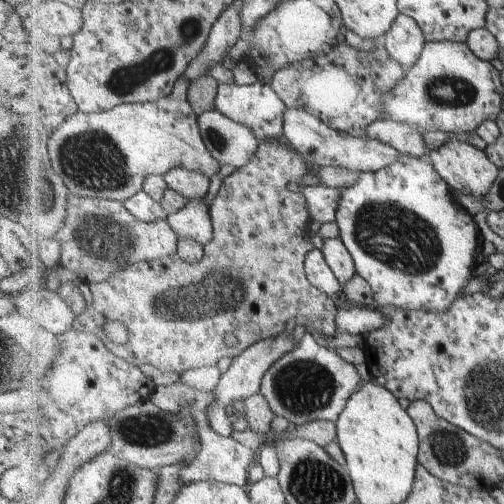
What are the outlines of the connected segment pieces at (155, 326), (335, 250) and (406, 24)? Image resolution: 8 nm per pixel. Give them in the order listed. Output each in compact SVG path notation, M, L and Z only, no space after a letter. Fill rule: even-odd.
M277 139L260 144L259 150L251 162L248 162L243 168L236 169L234 173L227 175L223 179L215 198L212 200L210 208L212 209L214 237L211 242L207 242L203 246L203 260L199 264L189 267L183 261L183 258L179 256L179 253L175 252L171 256L133 264L126 269L114 273L107 281L98 282L97 284L91 282L89 285L82 283L84 297L88 306L81 316L77 316L82 326L82 331L94 334L98 332L103 336L103 344L111 352L133 352L133 354L137 354L141 358L141 360L132 360L131 362L143 362L143 358L145 358L145 362L149 362L159 371L177 372L179 375L185 374L188 370L216 367L216 364L219 364L219 360L225 358L225 356L231 357L234 360L253 344L281 335L285 331L285 326L289 324L289 320L293 320L293 318L300 319L301 321L307 320L311 316L317 318L317 320L321 321L323 332L332 339L338 332L336 320L338 307L335 306L331 295L317 288L308 279L308 273L306 272L308 254L315 249L313 242L311 242L312 233L308 227L311 220L308 200L305 198L304 191L295 192L295 190L291 190L291 193L288 193L285 188L287 184L293 184L293 182L302 186L312 182L314 171L315 169L305 162L304 156L297 152L295 147L278 142ZM125 343L131 344L129 350L127 348L119 348L119 344Z
M339 236L323 240L321 249L327 264L335 272L335 276L337 276L341 286L344 288L345 284L357 273L356 264L351 253Z
M403 13L382 39L393 60L406 68L413 66L422 55L427 41L419 23Z

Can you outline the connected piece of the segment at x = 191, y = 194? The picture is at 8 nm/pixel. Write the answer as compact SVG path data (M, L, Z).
M175 168L163 176L169 188L179 192L188 200L205 200L211 190L211 178L186 168Z

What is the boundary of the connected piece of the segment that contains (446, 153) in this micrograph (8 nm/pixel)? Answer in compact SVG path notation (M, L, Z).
M452 136L447 144L430 151L428 159L445 179L445 182L448 182L452 190L469 196L477 196L477 198L479 196L485 198L493 183L496 182L497 176L500 175L500 168L488 157L485 150L475 148L467 141Z

